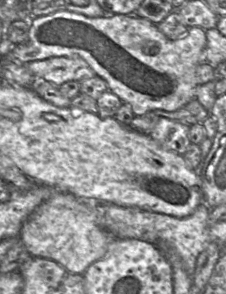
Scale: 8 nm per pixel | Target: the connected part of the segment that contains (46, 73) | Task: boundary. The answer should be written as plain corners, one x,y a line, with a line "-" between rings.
51,57
22,63
35,76
60,86
67,81
80,81
97,76
89,64
80,57

